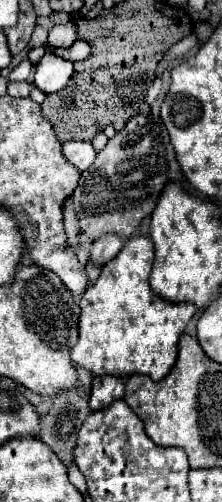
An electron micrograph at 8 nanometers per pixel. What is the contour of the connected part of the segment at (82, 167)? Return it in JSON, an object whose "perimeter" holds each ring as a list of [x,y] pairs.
{"perimeter":[[[67,140],[63,142],[63,156],[67,162],[71,162],[79,172],[85,172],[93,162],[95,162],[95,150],[91,142],[77,142],[77,140]]]}

